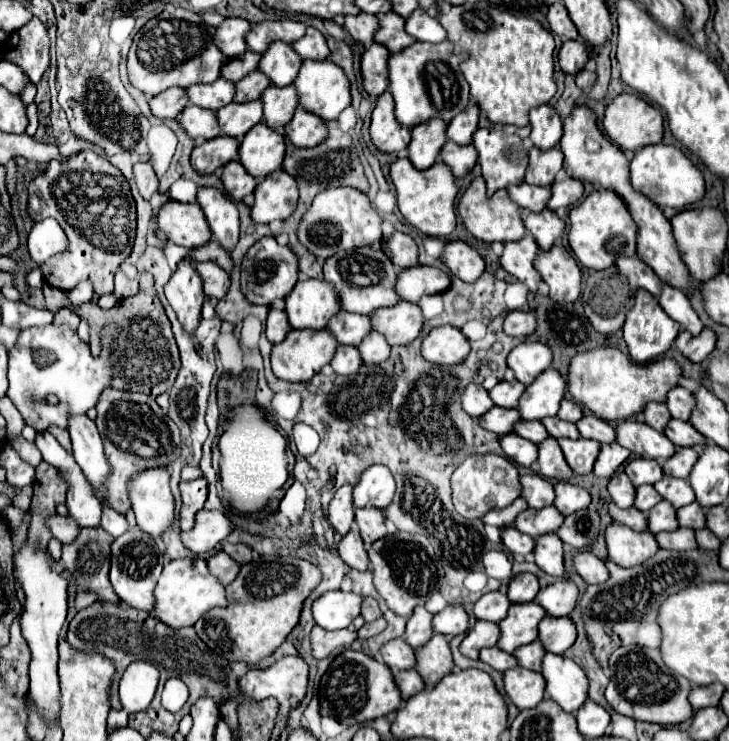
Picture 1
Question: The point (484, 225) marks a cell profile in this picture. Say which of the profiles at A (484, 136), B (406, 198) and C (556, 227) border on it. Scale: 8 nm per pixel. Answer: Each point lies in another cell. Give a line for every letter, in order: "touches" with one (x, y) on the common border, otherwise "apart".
A: touches (485, 188)
B: touches (457, 215)
C: touches (522, 220)

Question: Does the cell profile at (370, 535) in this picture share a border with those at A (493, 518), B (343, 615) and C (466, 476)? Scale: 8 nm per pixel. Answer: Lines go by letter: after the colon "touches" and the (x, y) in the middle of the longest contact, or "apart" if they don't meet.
A: apart
B: apart
C: apart

